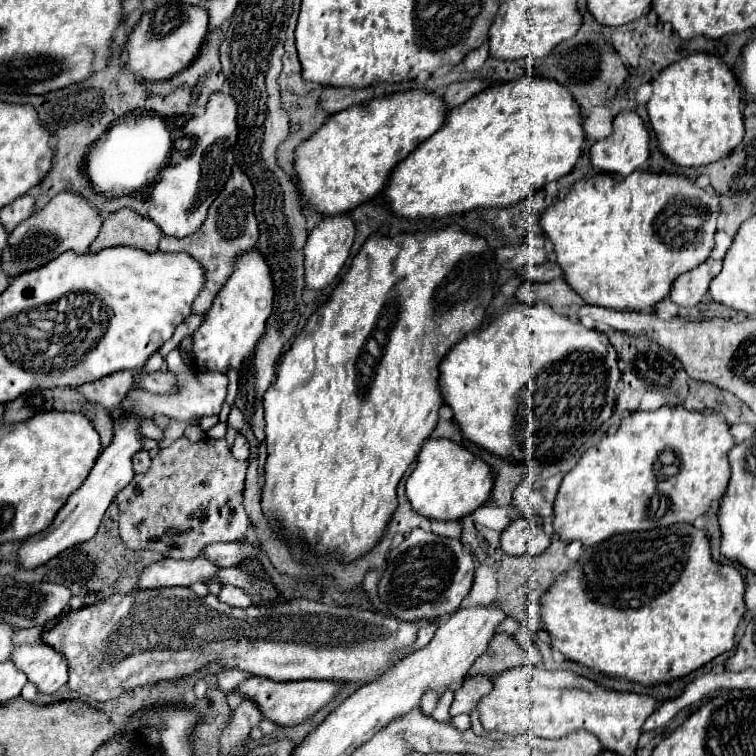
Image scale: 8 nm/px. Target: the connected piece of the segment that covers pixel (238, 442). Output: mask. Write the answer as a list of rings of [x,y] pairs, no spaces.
[[[240,433],[237,436],[232,445],[232,455],[238,460],[247,460],[250,454],[250,445],[248,440]]]

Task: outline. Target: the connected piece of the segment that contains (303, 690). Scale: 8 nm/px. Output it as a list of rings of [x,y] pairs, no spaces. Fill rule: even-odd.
[[[248,677],[238,687],[232,689],[244,699],[250,699],[258,703],[258,709],[262,709],[262,715],[276,725],[298,725],[306,721],[310,715],[314,715],[318,709],[322,709],[336,693],[338,687],[334,681],[318,681],[318,679],[300,679],[300,681],[272,681],[266,677]]]

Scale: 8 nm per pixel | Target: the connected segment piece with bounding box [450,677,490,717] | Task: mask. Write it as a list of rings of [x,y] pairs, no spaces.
[[[488,677],[466,679],[464,685],[454,695],[450,715],[454,717],[454,715],[460,715],[460,713],[470,713],[488,691],[490,691],[490,679]]]

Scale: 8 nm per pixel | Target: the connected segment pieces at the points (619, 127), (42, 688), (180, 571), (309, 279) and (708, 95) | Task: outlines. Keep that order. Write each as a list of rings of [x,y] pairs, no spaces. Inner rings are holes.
[[[624,111],[614,117],[614,133],[590,149],[590,165],[598,167],[602,173],[630,175],[648,159],[648,131],[642,119]]]
[[[44,643],[20,645],[12,651],[10,661],[26,673],[40,693],[56,693],[68,683],[68,667],[62,653]]]
[[[206,557],[176,561],[176,559],[160,559],[150,567],[144,567],[136,589],[158,589],[158,587],[190,587],[192,583],[208,583],[216,581],[218,567],[212,565]]]
[[[346,213],[334,215],[334,217],[324,217],[314,227],[314,231],[310,233],[308,243],[304,247],[304,253],[306,253],[304,279],[306,279],[308,289],[326,289],[334,281],[334,277],[338,275],[338,271],[342,269],[344,261],[350,255],[350,249],[352,249],[352,243],[354,243],[354,231],[356,231],[354,223]]]
[[[696,53],[680,59],[678,63],[660,71],[652,81],[652,97],[648,101],[650,127],[656,133],[658,151],[678,167],[702,167],[726,157],[744,137],[744,117],[742,117],[742,93],[734,73],[728,69],[720,57],[708,53]]]

